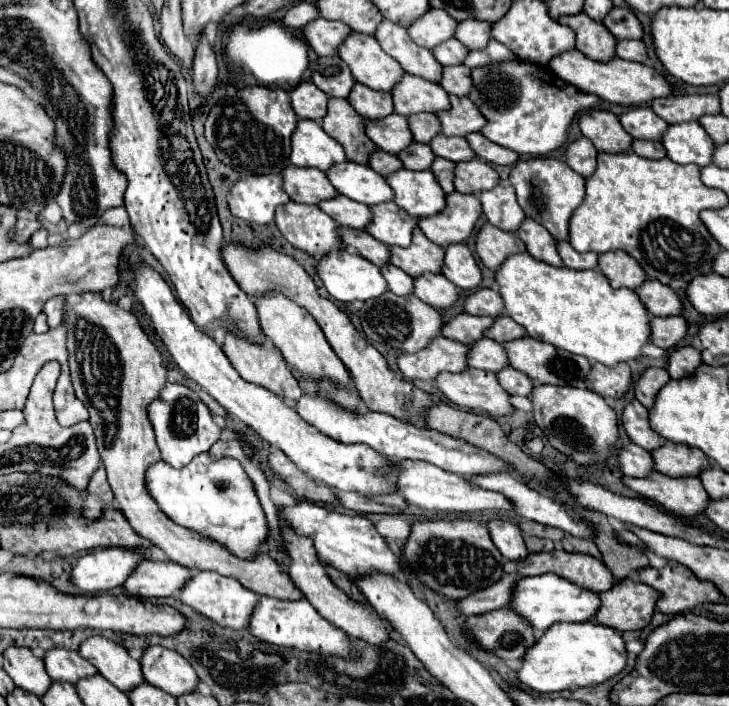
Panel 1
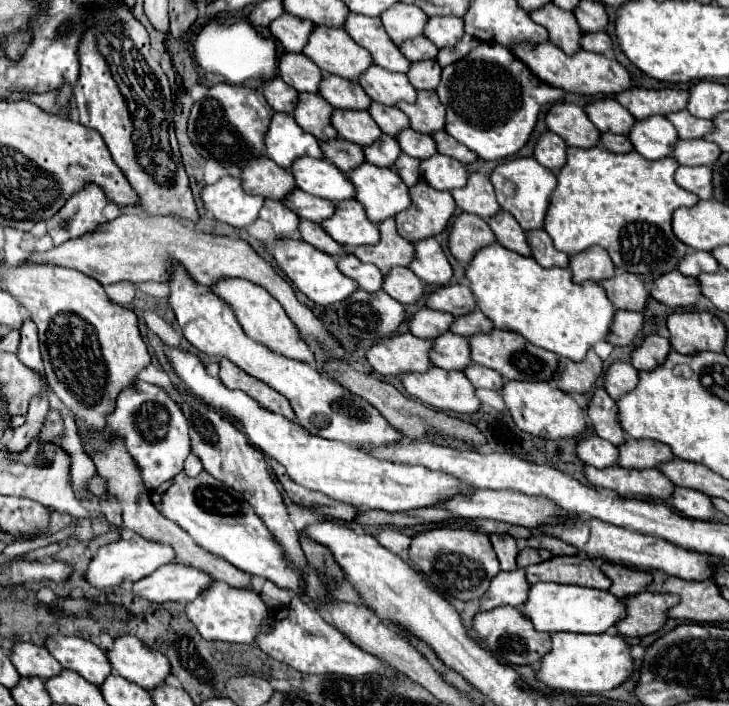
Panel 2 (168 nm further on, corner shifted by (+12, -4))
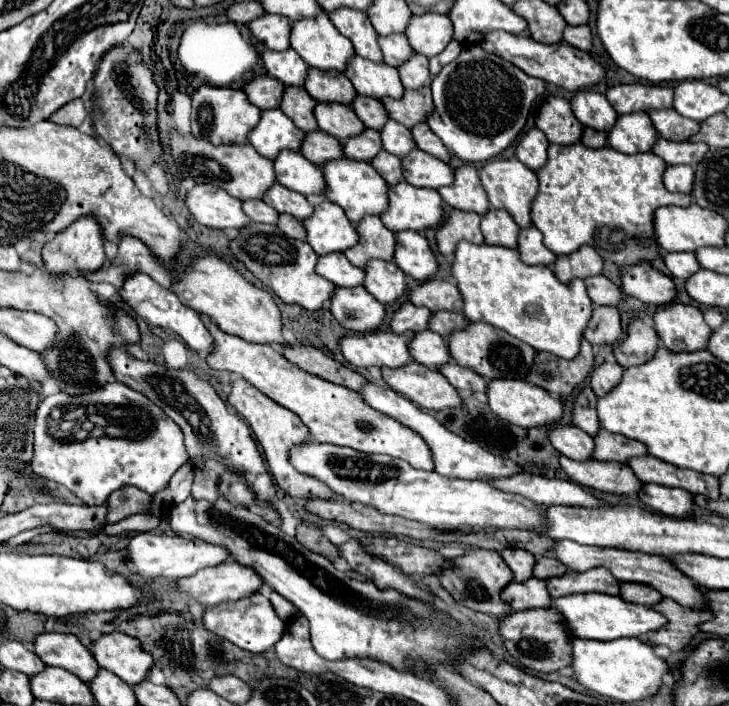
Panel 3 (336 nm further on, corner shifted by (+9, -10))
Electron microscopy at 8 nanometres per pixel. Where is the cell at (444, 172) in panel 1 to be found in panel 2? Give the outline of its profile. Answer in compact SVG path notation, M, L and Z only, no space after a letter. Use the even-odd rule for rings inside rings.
M402 154L396 164L394 164L396 172L400 174L400 178L404 182L408 182L408 186L416 186L416 182L420 182L420 160Z

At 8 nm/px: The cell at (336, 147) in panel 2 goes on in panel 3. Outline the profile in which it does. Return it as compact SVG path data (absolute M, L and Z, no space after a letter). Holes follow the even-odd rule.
M315 130L311 134L303 136L303 144L299 148L299 154L303 154L309 162L313 162L315 166L323 164L323 160L335 160L335 158L343 158L339 140L333 138L327 132Z

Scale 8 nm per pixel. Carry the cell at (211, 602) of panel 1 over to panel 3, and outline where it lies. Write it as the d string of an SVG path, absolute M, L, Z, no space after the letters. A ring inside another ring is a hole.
M257 592L245 600L223 602L219 606L207 610L203 616L203 624L209 632L213 632L213 634L233 642L235 646L239 646L247 652L253 652L253 654L263 654L265 650L273 648L285 632L285 622L275 614L269 598L263 592Z

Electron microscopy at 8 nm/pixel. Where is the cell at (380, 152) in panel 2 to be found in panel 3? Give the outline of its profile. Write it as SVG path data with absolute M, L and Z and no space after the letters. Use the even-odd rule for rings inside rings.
M367 128L359 136L351 136L347 140L341 140L341 146L343 146L343 154L347 158L369 162L371 156L375 156L381 150L381 138L379 138L377 130Z

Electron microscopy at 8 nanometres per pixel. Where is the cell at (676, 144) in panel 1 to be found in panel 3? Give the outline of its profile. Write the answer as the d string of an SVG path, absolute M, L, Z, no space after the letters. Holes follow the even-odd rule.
M631 112L627 116L619 114L613 128L607 132L609 146L623 154L651 152L657 138L657 130L651 126L649 116L643 112Z

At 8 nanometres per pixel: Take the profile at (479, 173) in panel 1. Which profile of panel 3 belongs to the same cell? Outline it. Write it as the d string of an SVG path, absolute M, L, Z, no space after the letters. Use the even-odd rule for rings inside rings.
M415 148L401 158L403 180L419 188L441 188L453 182L453 170L447 162Z

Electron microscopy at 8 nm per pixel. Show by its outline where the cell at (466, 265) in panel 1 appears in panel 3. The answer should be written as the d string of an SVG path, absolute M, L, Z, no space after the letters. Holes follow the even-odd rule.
M411 230L395 232L395 264L411 278L425 282L437 272L437 260L427 240Z

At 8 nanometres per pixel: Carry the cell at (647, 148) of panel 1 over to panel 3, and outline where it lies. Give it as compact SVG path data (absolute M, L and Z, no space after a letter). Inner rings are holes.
M585 128L581 142L585 146L591 146L591 148L603 148L603 146L607 146L607 134L605 132L595 132L591 128Z

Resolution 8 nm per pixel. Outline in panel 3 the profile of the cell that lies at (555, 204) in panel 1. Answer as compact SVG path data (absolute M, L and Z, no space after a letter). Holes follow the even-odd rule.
M495 158L485 162L485 166L479 170L481 184L487 192L489 204L493 208L503 208L511 214L511 218L517 222L517 226L527 228L531 226L531 202L537 190L537 176L533 170L529 170L525 164L521 164L517 158Z

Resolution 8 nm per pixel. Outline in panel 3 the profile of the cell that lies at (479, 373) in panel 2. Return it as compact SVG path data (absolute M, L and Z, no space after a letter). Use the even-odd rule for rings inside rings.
M453 360L447 362L447 364L443 364L443 366L439 366L437 372L441 372L441 374L449 380L449 384L455 386L457 390L485 392L487 382L485 382L479 374L475 374L473 370L469 370L469 368L465 368L465 366L459 366L459 364L455 364Z

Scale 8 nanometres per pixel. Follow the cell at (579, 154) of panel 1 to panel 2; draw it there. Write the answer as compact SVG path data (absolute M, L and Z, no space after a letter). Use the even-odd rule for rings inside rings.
M546 132L538 144L536 144L536 150L534 150L534 158L546 166L548 170L560 170L560 166L564 166L564 158L566 158L566 152L568 152L568 146L566 142L554 134L554 132Z

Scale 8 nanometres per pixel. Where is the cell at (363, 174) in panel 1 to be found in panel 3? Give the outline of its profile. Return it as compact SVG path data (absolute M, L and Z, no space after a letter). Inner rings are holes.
M279 152L279 156L273 160L273 168L279 184L299 194L323 194L321 170L299 152Z

